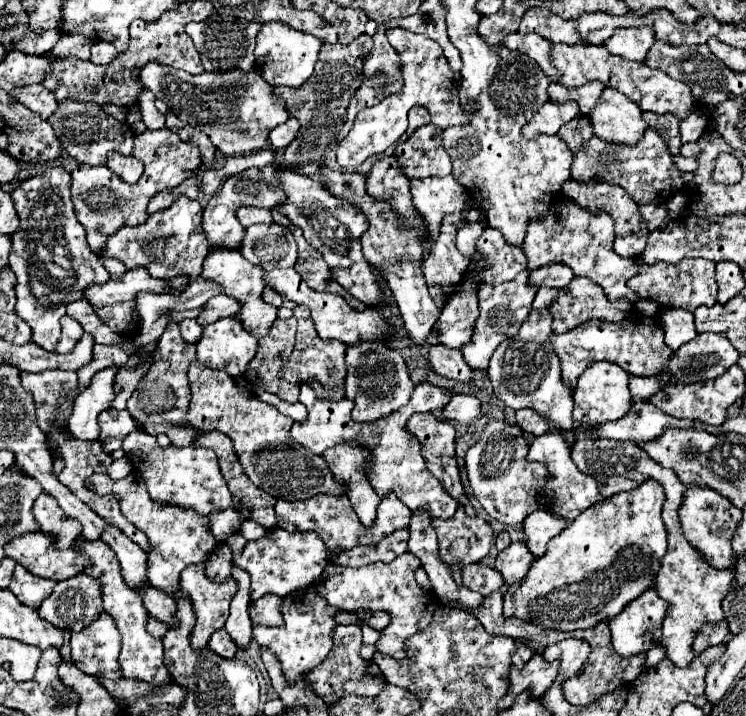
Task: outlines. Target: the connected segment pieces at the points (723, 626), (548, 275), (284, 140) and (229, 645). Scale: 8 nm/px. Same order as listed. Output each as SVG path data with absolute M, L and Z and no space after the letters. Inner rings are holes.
M720 620L720 622L716 622L716 624L704 624L702 630L696 634L696 640L694 640L694 644L692 644L694 656L700 656L708 646L722 644L728 634L730 634L728 620Z
M558 262L546 264L544 268L534 270L532 276L530 276L532 284L550 286L550 288L564 288L572 278L574 278L572 268L568 268L568 266L564 266L564 264L558 264Z
M290 118L290 120L286 120L284 124L278 124L270 134L268 134L268 140L270 140L270 144L276 148L276 150L282 150L282 148L286 148L294 138L296 138L296 134L298 134L298 120L296 118Z
M226 628L216 630L216 632L210 636L208 646L210 646L210 650L214 650L214 652L216 652L218 656L222 656L222 658L234 658L234 654L236 654L236 650L238 650L238 646L234 644L234 640L232 640L230 634L226 632Z

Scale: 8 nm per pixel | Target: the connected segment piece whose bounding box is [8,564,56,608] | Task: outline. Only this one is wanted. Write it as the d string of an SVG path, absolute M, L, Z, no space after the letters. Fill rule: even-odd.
M16 564L16 570L12 574L12 582L8 588L22 604L28 604L30 608L40 608L42 600L50 596L54 586L56 586L56 580L34 576L22 564Z

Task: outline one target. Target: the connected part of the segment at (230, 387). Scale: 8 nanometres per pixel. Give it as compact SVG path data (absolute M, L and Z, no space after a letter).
M194 362L188 370L188 378L192 393L186 416L188 426L176 426L176 440L170 440L174 446L190 446L198 432L220 430L232 438L234 450L248 478L270 496L284 500L308 500L310 496L324 492L338 496L344 494L344 486L332 480L322 456L316 456L288 440L288 428L294 422L292 418L282 416L274 406L258 400L254 392L240 388L226 372L212 372L200 362Z

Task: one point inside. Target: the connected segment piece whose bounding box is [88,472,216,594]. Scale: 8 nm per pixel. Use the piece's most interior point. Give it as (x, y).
(178, 536)

